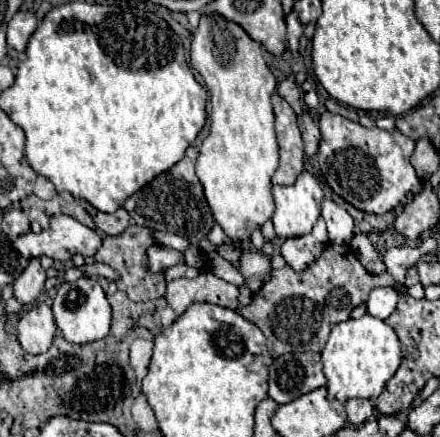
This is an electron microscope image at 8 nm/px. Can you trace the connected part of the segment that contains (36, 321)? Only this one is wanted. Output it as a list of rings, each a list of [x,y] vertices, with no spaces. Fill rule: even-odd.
[[[49,302],[35,304],[27,314],[17,322],[17,338],[25,352],[43,354],[49,350],[55,338],[55,318]]]

